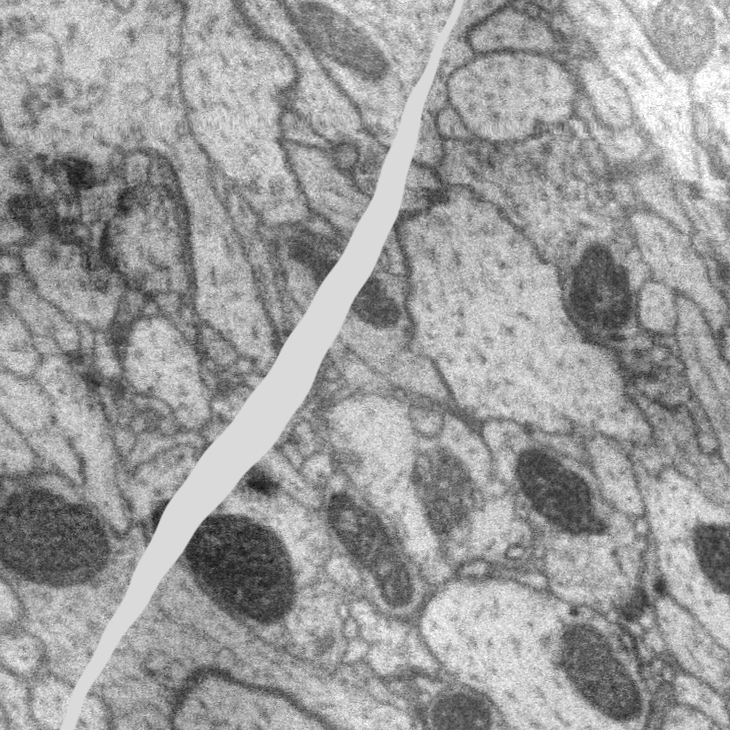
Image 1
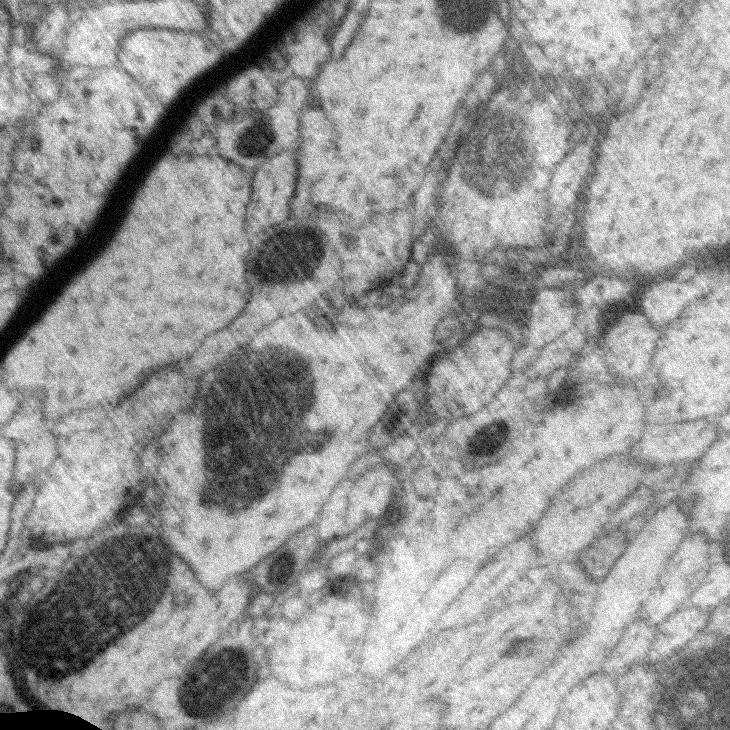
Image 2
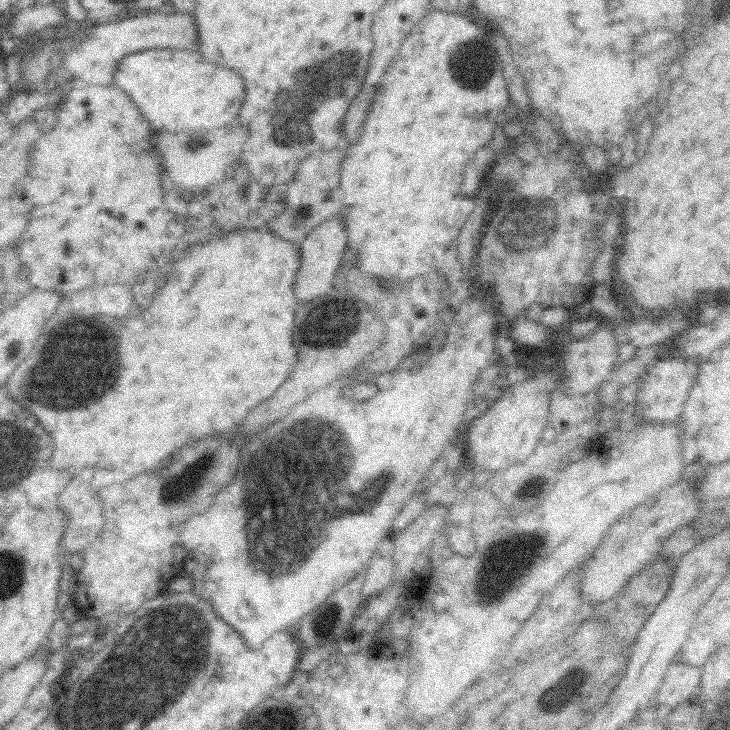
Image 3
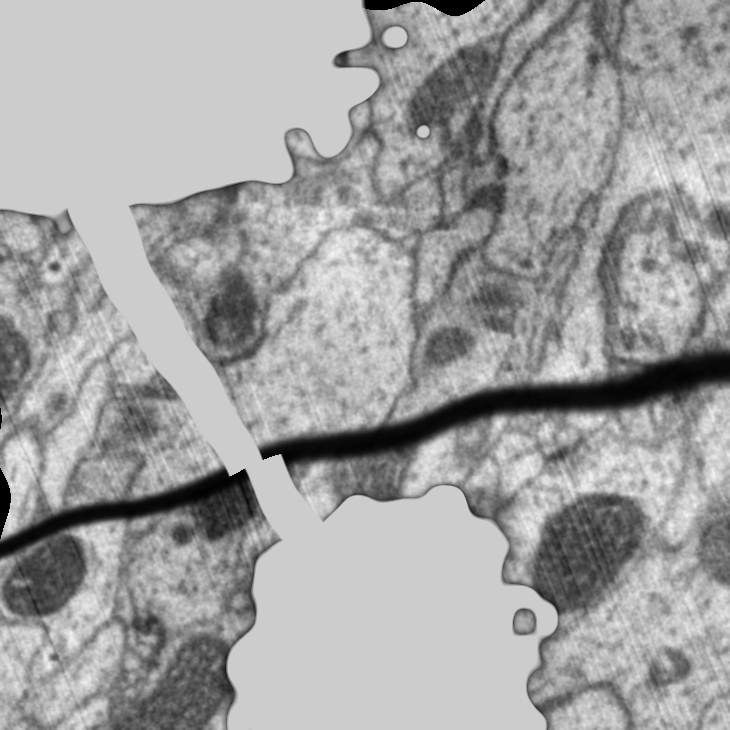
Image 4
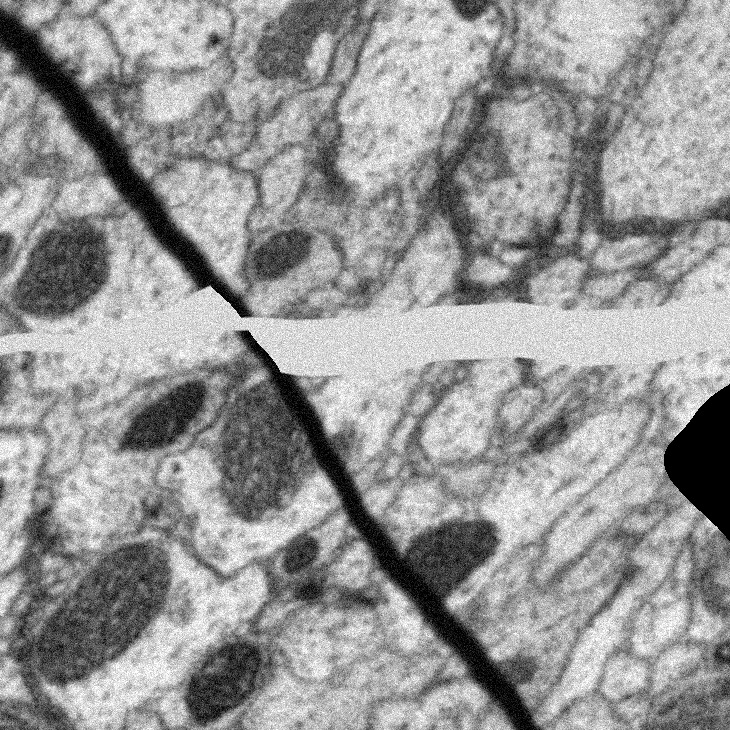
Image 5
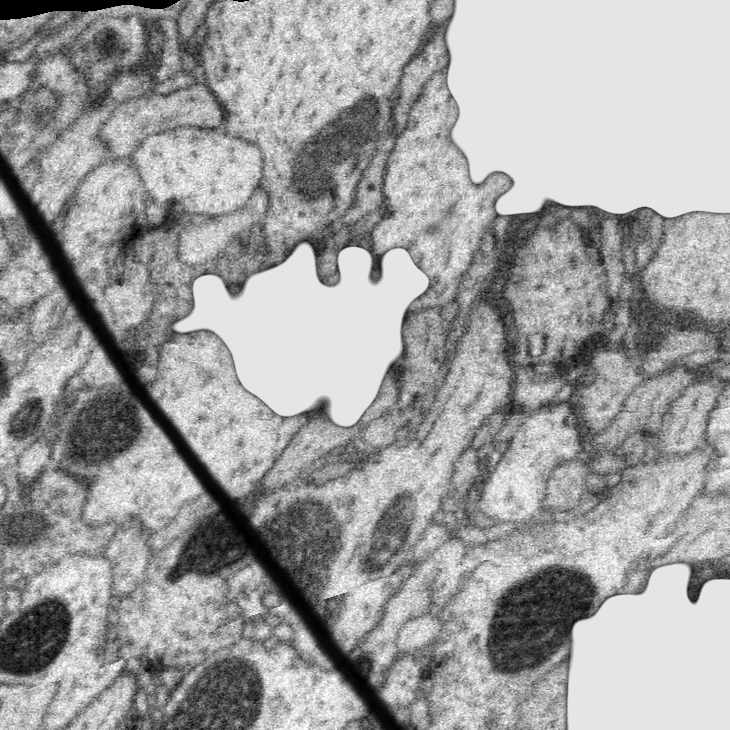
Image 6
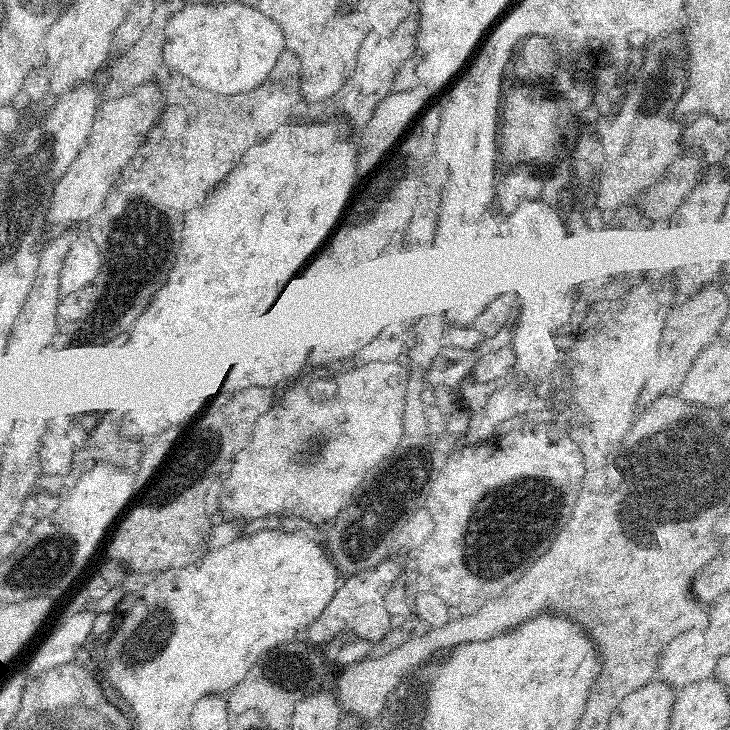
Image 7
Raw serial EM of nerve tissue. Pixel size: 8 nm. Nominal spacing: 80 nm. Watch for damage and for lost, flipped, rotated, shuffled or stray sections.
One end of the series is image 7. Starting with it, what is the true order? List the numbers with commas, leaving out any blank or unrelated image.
7, 1, 4, 6, 5, 3, 2

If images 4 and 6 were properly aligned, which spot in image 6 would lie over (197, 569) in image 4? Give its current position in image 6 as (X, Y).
(194, 610)

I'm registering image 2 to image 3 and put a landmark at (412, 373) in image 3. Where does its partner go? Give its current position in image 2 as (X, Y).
(380, 309)

